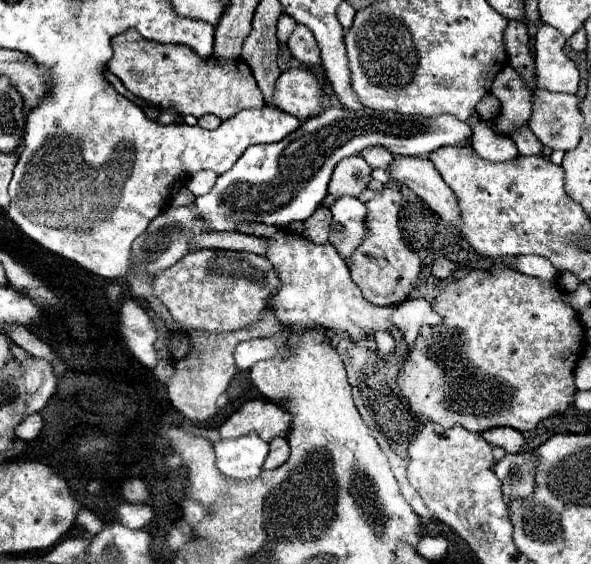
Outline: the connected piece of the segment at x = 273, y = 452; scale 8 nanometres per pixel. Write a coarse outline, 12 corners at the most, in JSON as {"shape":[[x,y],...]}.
{"shape":[[286,438],[270,442],[264,470],[282,466],[290,456]]}

